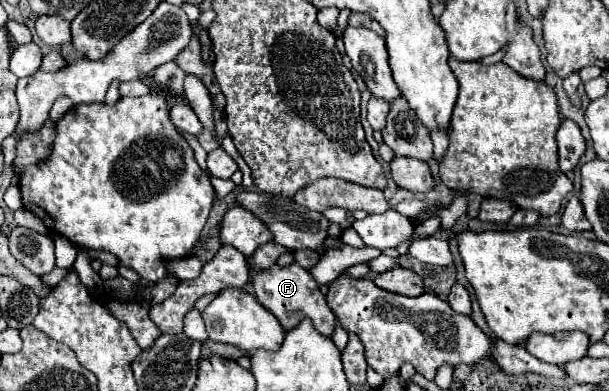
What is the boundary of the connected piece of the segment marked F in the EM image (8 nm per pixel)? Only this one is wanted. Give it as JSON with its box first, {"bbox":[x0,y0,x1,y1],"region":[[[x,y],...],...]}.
{"bbox":[249,262,335,336],"region":[[[293,262],[291,266],[285,266],[285,268],[279,268],[275,264],[269,270],[249,270],[249,274],[253,280],[253,294],[257,296],[259,304],[263,304],[267,310],[271,310],[271,314],[279,320],[279,324],[283,326],[285,332],[297,328],[297,324],[303,318],[309,318],[319,334],[333,336],[335,316],[333,316],[331,308],[327,306],[327,300],[321,294],[319,284],[311,278],[309,270],[305,270],[297,262]]]}

